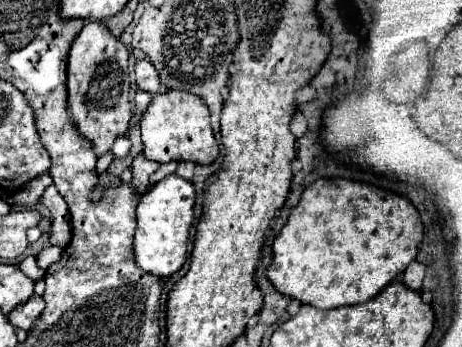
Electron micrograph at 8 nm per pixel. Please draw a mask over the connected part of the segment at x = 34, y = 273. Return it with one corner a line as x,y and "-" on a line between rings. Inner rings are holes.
33,255
25,257
25,259
19,263
19,269
21,269
27,277
31,277
33,281
41,281
41,279
45,277
45,271
37,267
37,263
35,263
35,257
33,257

